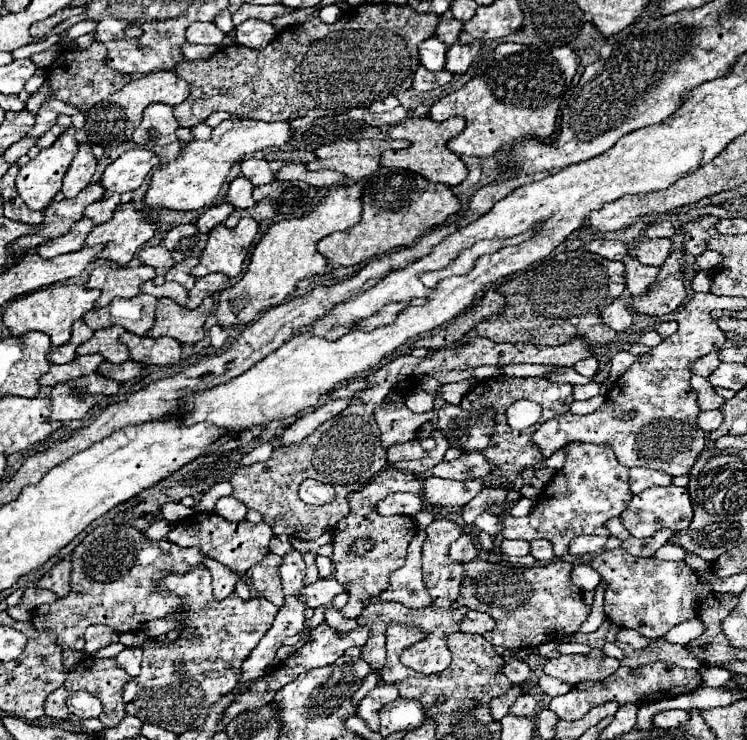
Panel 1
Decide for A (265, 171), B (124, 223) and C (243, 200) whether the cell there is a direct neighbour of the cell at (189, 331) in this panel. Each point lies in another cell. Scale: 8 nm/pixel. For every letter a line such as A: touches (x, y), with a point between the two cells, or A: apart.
A: apart
B: apart
C: apart

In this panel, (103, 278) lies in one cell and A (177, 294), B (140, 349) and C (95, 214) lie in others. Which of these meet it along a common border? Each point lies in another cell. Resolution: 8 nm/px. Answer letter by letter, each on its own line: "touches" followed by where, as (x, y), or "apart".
A: touches (143, 283)
B: apart
C: apart

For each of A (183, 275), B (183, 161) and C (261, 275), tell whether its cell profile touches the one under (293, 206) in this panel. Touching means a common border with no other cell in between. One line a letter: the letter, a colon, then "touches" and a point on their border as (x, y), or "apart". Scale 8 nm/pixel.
A: apart
B: apart
C: touches (313, 209)

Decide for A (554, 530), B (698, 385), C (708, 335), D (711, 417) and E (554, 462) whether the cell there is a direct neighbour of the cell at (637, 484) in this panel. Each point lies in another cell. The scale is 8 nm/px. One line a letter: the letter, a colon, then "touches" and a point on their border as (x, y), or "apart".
A: touches (628, 483)
B: apart
C: touches (652, 469)
D: apart
E: apart

